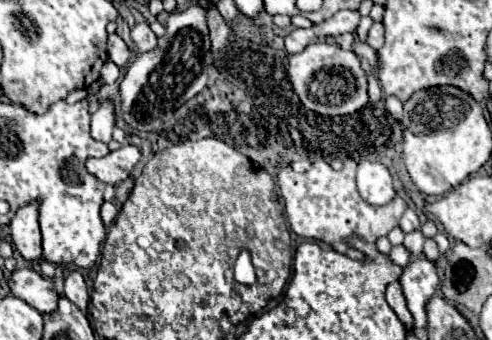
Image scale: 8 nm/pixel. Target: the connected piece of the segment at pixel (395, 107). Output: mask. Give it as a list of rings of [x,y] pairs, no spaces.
[[[388,95],[386,97],[386,109],[392,113],[392,117],[394,119],[402,119],[402,101],[398,99],[398,97],[394,97],[394,95]]]

